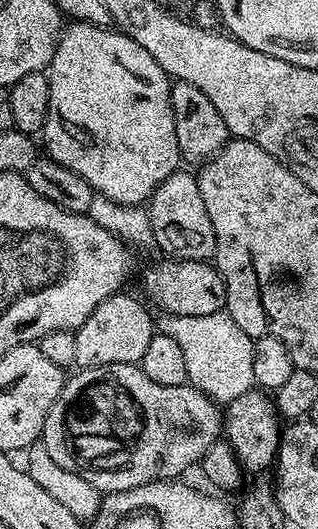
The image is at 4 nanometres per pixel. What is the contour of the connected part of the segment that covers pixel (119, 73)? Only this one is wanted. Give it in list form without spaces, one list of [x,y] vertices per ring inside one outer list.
[[[73,21],[65,25],[56,45],[52,63],[48,65],[46,73],[50,84],[50,108],[42,131],[42,139],[44,138],[44,146],[48,149],[45,150],[47,157],[62,164],[62,168],[70,168],[70,172],[82,176],[82,180],[86,180],[86,184],[92,191],[122,203],[124,206],[138,206],[147,203],[156,190],[156,186],[162,184],[166,176],[181,169],[182,155],[178,148],[178,132],[174,132],[174,112],[170,104],[172,82],[164,73],[164,69],[156,63],[154,56],[150,56],[150,52],[146,52],[146,48],[142,48],[142,44],[138,44],[130,35],[116,28]]]

